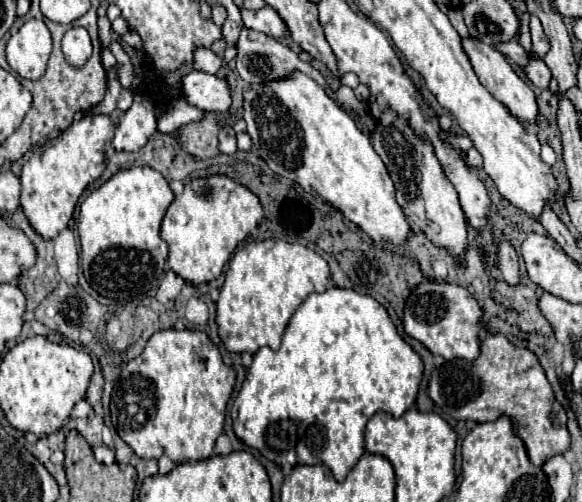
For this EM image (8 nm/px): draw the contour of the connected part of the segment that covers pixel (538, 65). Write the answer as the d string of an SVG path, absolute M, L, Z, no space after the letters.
M530 59L528 65L524 67L524 73L528 75L528 79L540 87L540 89L548 89L548 83L550 83L550 77L548 77L548 67L544 61L538 61L538 59Z

